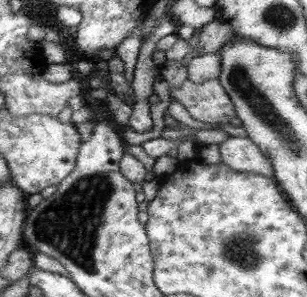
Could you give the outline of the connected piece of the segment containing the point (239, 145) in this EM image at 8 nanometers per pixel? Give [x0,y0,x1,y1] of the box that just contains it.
[218,137,274,176]

